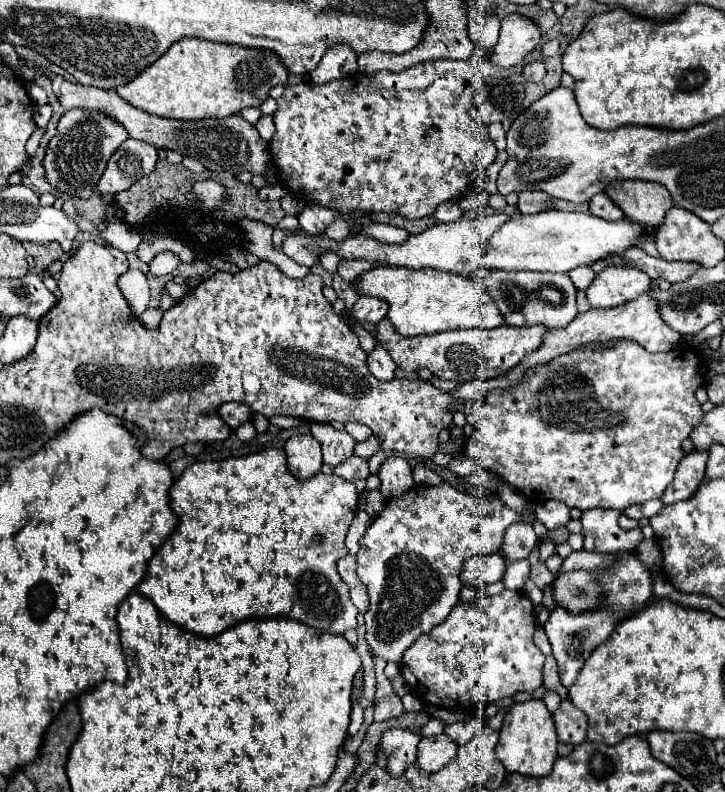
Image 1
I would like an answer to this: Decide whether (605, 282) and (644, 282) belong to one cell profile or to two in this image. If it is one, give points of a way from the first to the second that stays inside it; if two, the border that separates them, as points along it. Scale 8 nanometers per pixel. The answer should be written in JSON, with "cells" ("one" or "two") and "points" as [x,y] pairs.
{"cells":"one","points":[[625,279]]}

